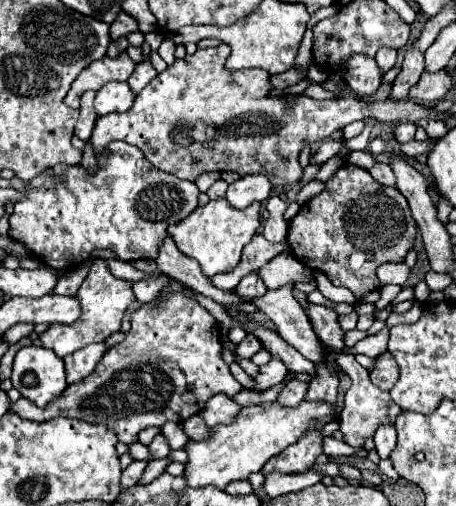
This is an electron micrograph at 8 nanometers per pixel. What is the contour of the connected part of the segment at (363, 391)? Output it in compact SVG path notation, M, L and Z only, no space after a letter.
M339 353L337 357L337 365L351 377L353 385L349 387L349 391L345 393L345 405L343 405L343 411L339 415L339 431L343 433L343 441L351 447L363 447L365 439L373 437L375 429L379 425L385 425L385 423L395 423L397 415L401 413L399 405L395 405L389 397L387 391L381 391L379 387L375 387L369 379L369 371L365 367L361 367L355 357L351 353Z

